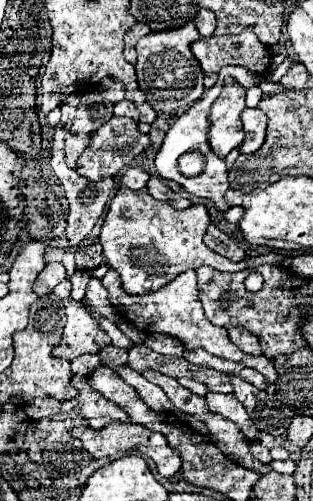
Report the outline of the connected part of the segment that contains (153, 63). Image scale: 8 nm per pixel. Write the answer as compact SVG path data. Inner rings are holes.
M193 22L175 28L175 30L163 30L163 32L151 32L145 38L141 38L135 46L137 50L137 80L139 88L145 92L147 102L157 112L169 112L173 110L187 110L193 102L197 102L203 94L203 70L199 68L197 58L191 52L191 42L195 42L199 36Z

